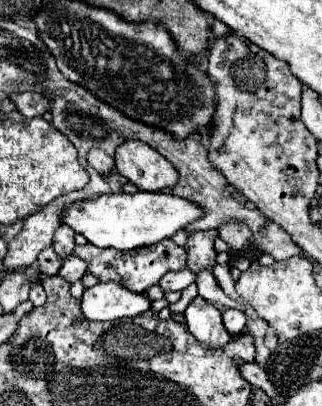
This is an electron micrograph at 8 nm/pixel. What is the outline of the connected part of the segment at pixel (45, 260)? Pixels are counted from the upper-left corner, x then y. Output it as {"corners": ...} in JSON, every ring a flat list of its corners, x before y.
{"corners":[[52,247,46,248,40,253,40,257,38,257,38,269,42,271,42,277,56,275,60,267,62,267,62,259,54,253]]}

